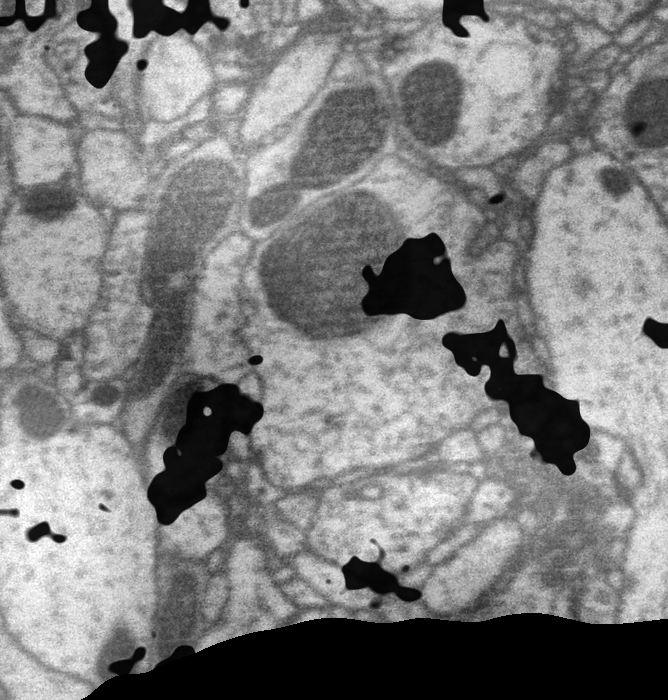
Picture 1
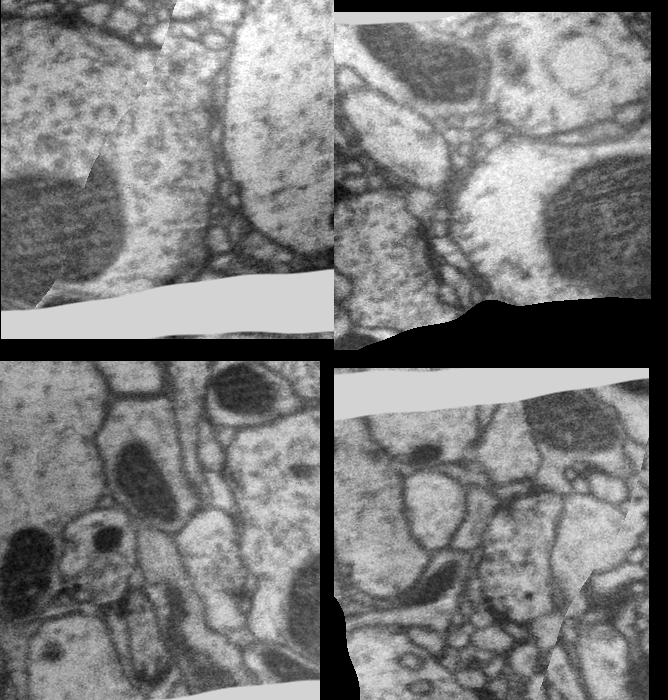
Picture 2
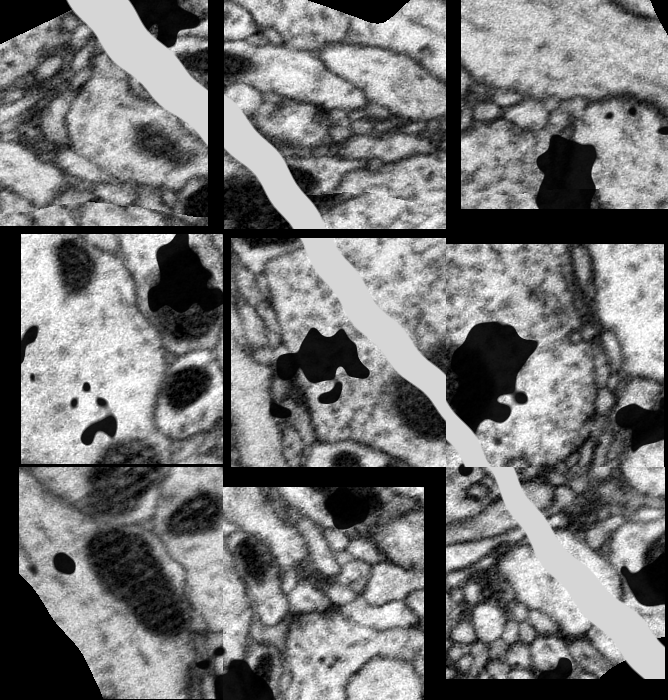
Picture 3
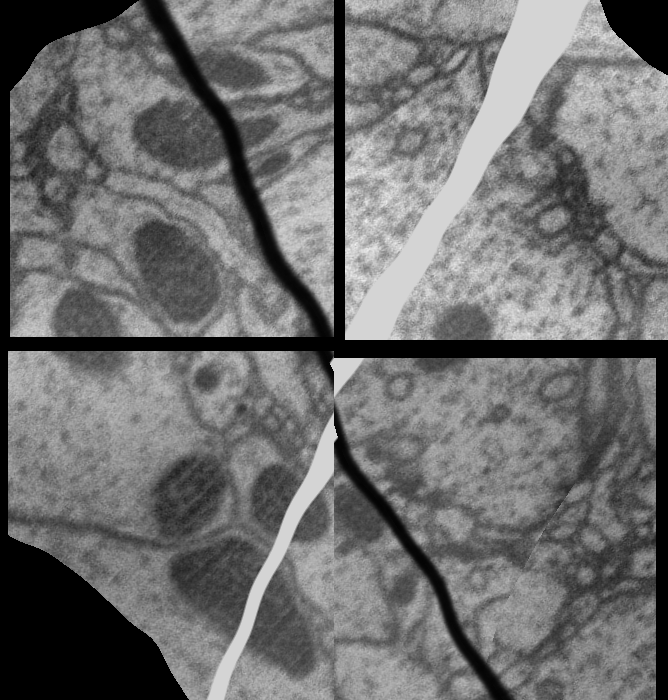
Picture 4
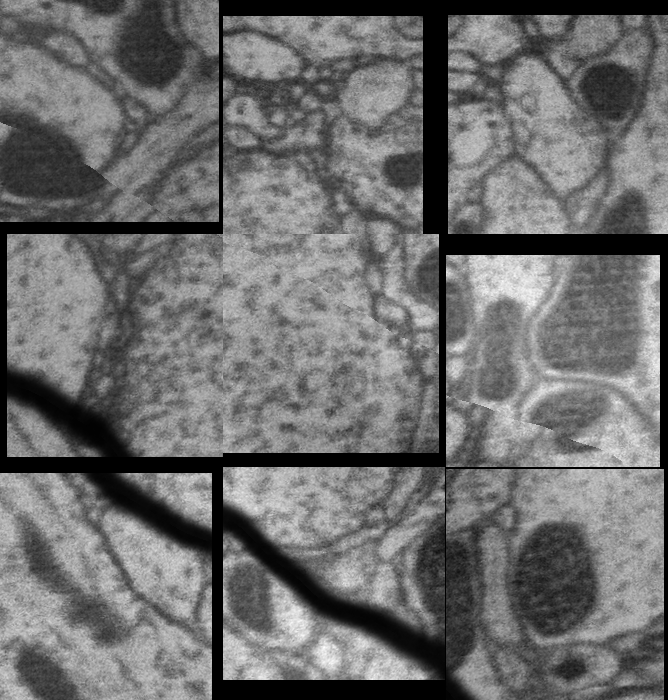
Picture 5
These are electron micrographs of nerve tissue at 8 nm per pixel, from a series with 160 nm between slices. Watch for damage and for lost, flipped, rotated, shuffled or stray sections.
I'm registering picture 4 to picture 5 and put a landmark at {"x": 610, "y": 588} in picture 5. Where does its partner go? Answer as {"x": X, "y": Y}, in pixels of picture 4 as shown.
{"x": 49, "y": 385}

